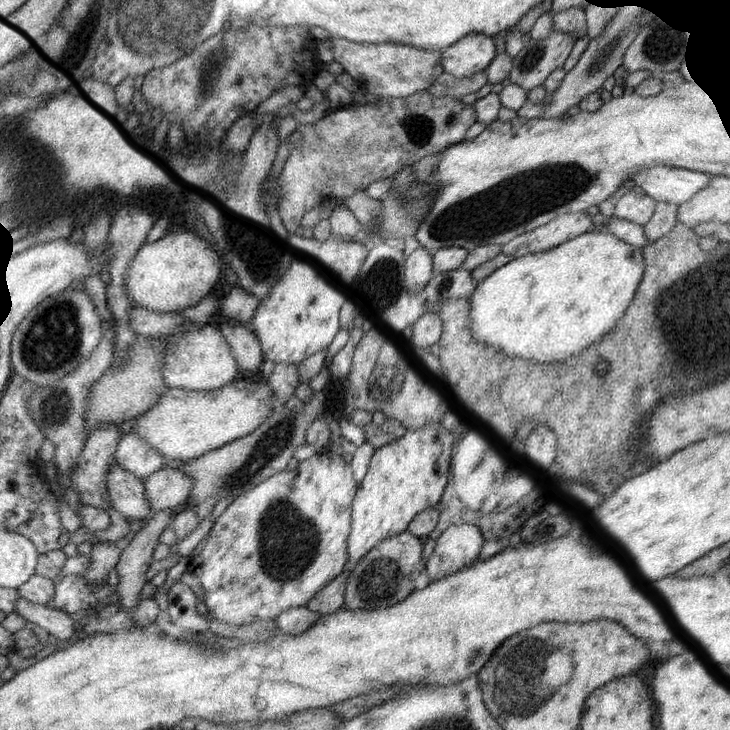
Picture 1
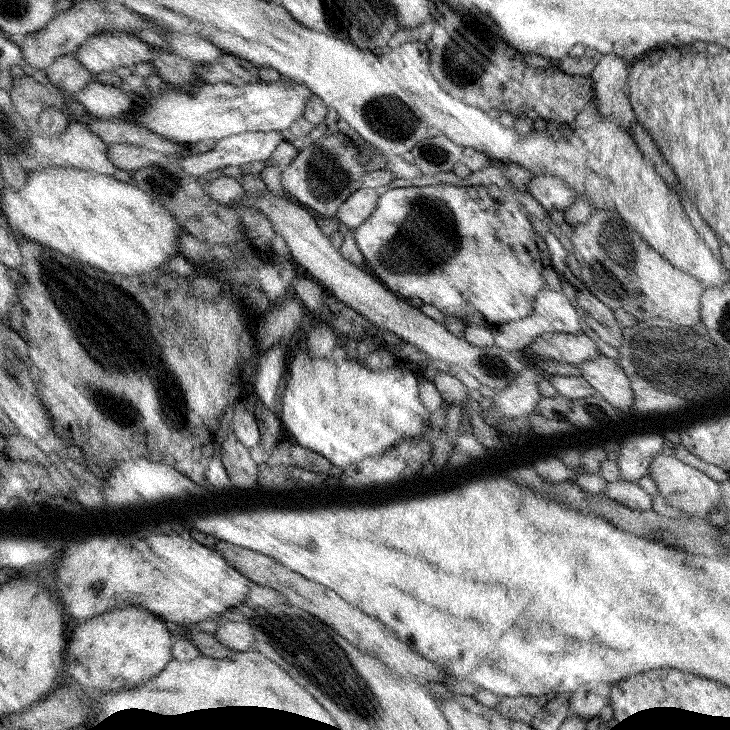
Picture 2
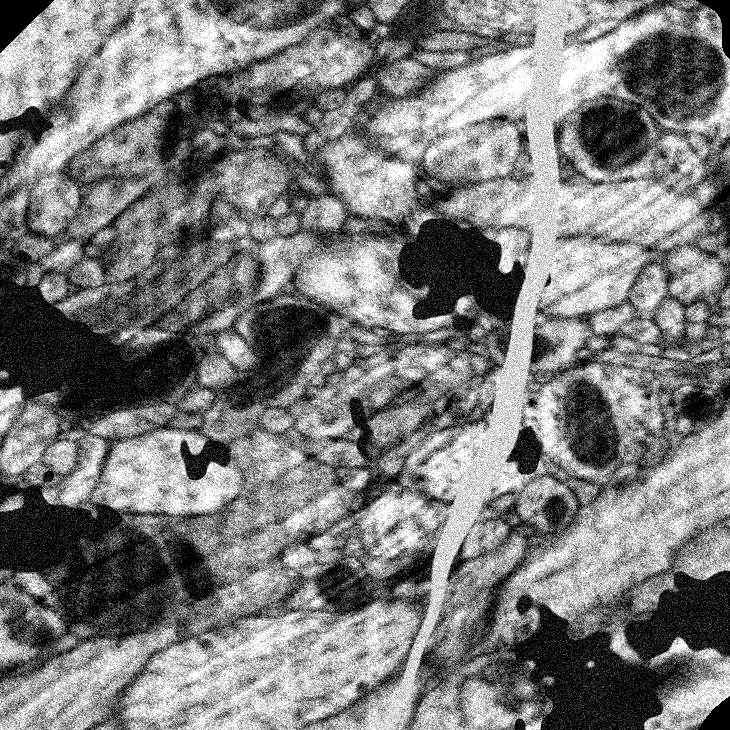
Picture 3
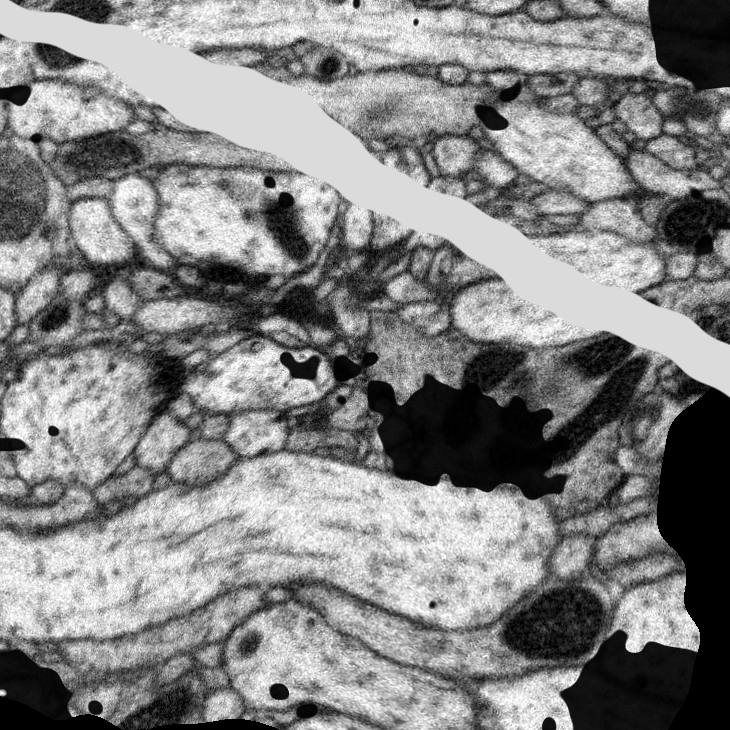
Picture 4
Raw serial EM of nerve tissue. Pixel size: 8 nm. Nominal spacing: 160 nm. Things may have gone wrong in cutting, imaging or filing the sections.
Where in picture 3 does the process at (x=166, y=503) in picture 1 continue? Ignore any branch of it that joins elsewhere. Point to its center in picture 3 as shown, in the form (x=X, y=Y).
(x=608, y=323)

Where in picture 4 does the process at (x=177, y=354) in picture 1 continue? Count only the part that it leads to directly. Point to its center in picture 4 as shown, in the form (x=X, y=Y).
(x=95, y=232)

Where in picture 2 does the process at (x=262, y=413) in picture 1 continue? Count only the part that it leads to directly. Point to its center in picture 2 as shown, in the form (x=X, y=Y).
(x=699, y=386)

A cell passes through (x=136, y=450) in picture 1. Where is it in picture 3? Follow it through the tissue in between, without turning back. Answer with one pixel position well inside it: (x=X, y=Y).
(x=650, y=291)

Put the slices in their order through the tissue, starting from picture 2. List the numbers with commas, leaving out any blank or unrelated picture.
2, 4, 3, 1

